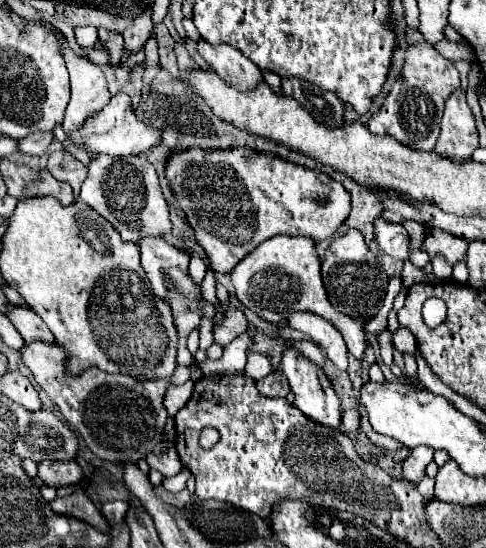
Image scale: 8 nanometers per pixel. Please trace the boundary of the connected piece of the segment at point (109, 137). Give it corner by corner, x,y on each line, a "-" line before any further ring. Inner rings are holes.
119,92
111,98
111,102
99,114
89,118
81,130
73,132
71,140
75,146
83,148
89,154
99,152
99,154
109,154
109,156
131,156
131,154
147,152
149,148
161,144
161,130
141,122
133,114
129,96
125,92

